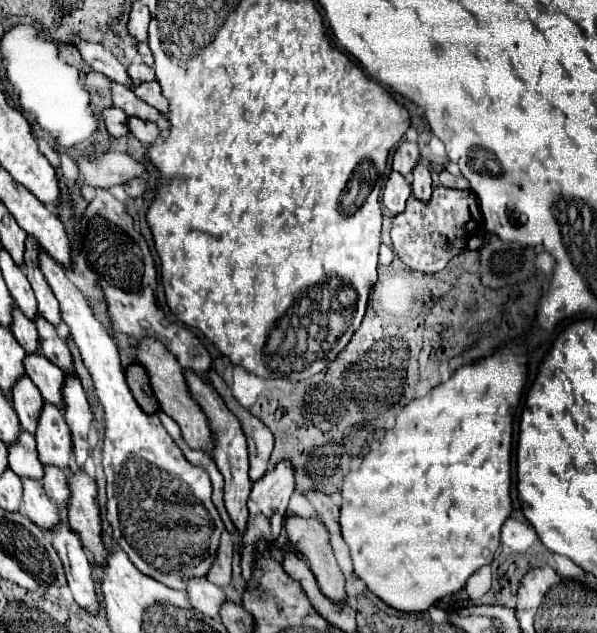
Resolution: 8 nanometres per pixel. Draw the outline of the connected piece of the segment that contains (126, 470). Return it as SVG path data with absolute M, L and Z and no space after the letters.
M41 252L39 264L59 300L61 318L71 328L71 338L81 352L105 412L101 454L107 476L107 522L113 526L113 540L123 548L139 572L169 588L185 590L185 582L191 576L207 574L223 532L223 522L211 502L209 476L183 456L157 414L147 414L135 404L125 382L117 344L93 316L85 296L69 280L65 268L45 252Z

